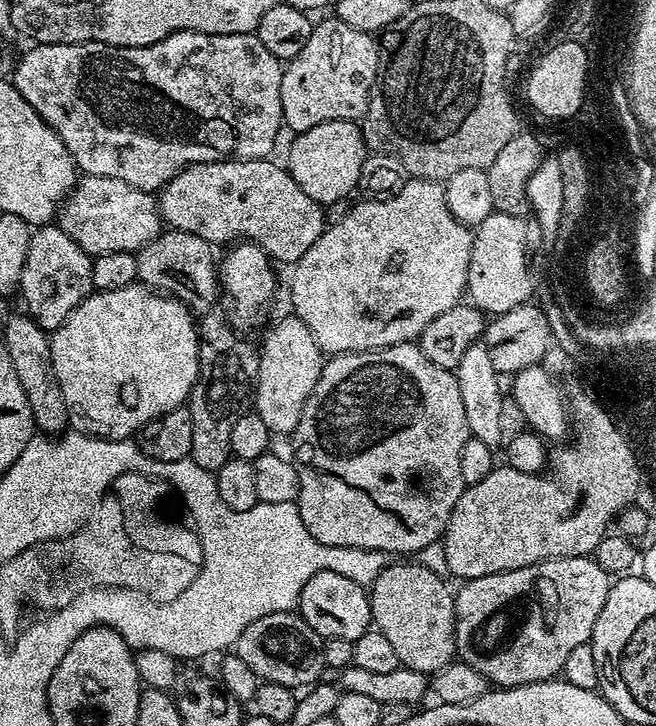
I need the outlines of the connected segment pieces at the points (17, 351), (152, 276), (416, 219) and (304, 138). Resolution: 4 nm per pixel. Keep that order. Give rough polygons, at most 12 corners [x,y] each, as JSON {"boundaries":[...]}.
{"boundaries":[[[31,316],[5,322],[2,343],[44,434],[69,427],[49,333]],[[161,231],[136,253],[139,283],[213,311],[218,260],[198,234]],[[445,185],[353,203],[296,261],[325,354],[415,341],[461,303]],[[331,120],[291,138],[286,167],[322,206],[361,183],[366,136]]]}

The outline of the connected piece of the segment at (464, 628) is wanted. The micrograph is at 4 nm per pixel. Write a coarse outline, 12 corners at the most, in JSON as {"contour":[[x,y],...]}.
{"contour":[[591,555],[461,583],[459,659],[559,677],[613,577]]}

